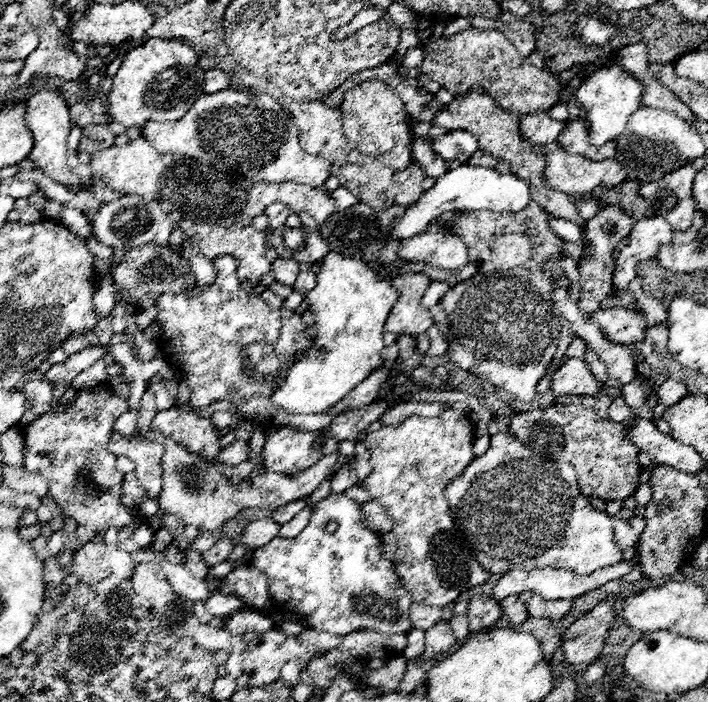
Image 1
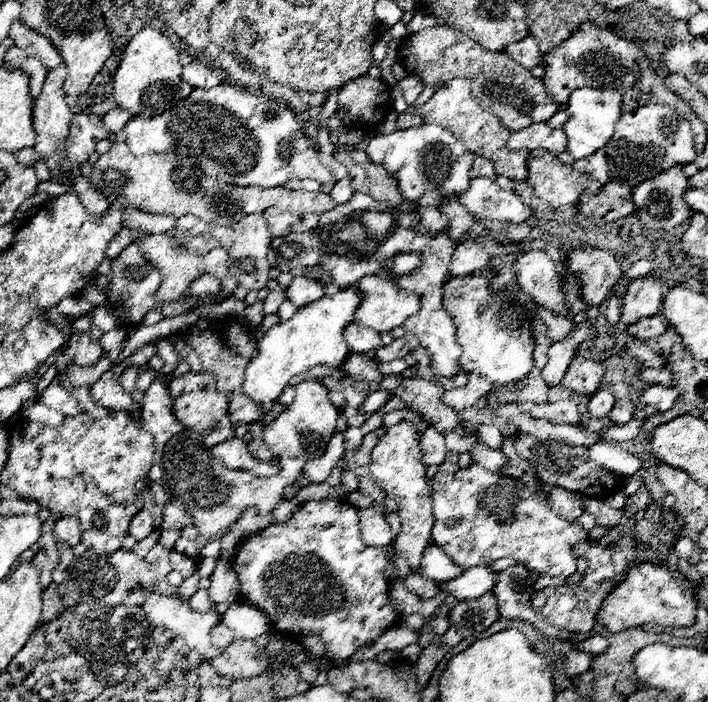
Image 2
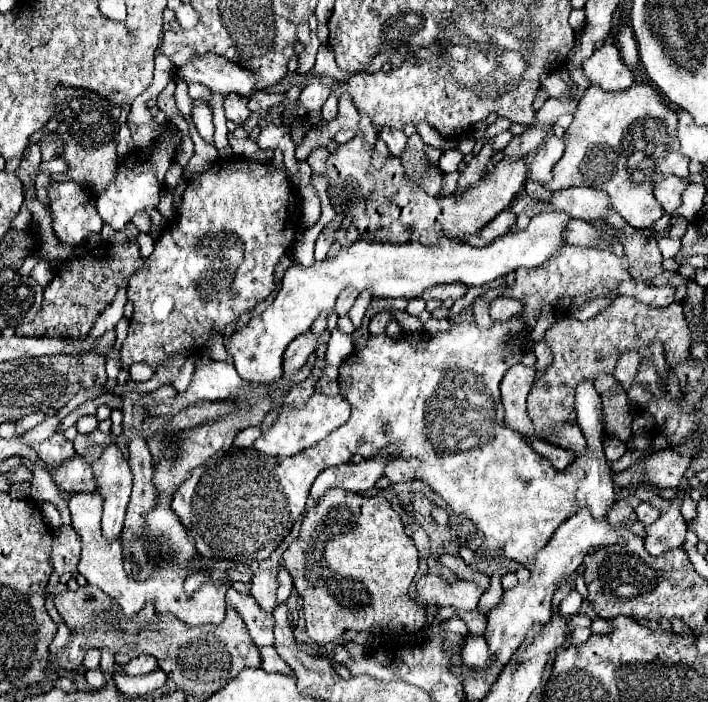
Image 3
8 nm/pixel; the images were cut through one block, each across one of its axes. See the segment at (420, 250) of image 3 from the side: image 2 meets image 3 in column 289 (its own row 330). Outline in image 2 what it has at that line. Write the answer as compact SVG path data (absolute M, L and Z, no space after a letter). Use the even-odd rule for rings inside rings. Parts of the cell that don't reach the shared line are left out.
M350 286L342 292L324 296L304 308L298 308L290 320L272 326L266 336L258 340L258 356L252 358L246 368L242 392L252 402L256 402L262 412L270 412L292 376L302 374L318 364L326 364L334 370L342 366L350 354L350 348L344 342L344 328L354 322L354 314L360 308L360 302L360 290Z

